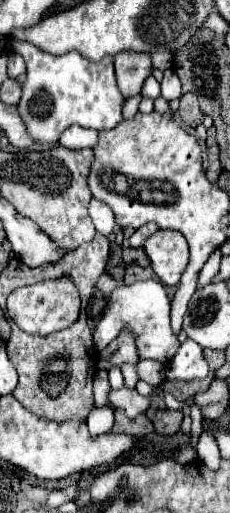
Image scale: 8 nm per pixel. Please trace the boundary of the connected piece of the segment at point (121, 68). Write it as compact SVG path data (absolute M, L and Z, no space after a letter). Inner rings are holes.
M118 53L114 57L118 87L124 97L138 95L146 77L152 73L152 61L148 53Z

